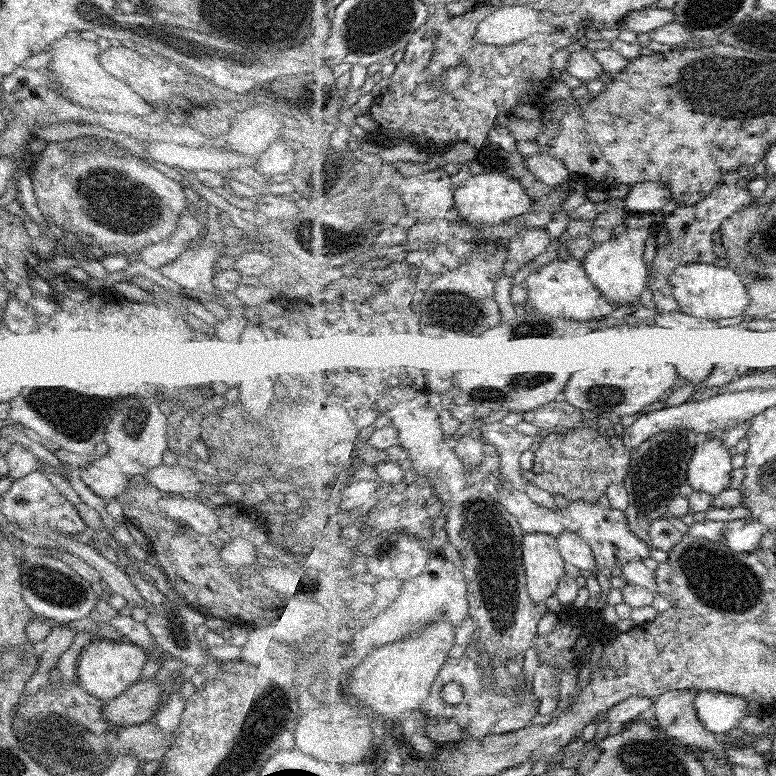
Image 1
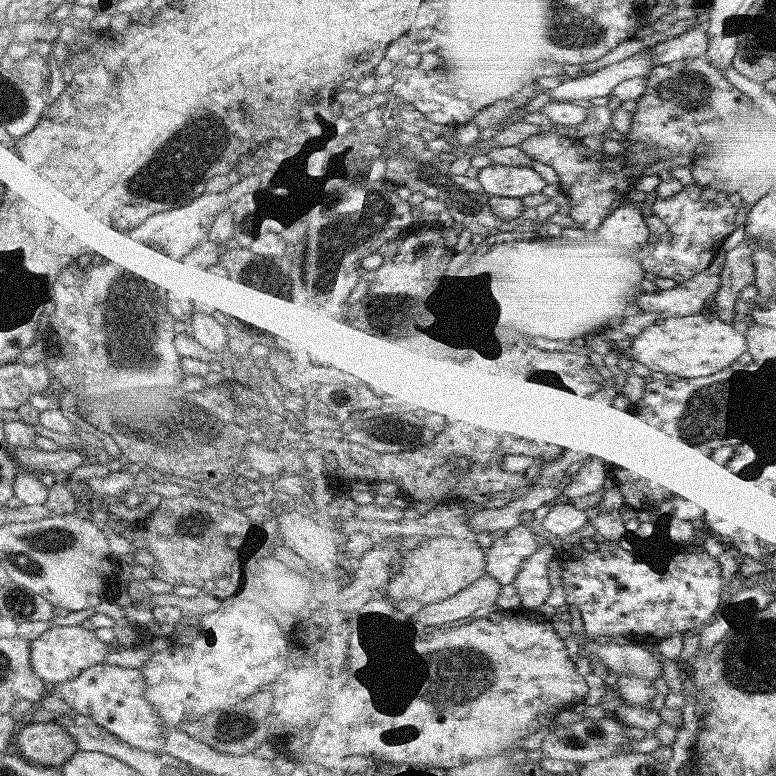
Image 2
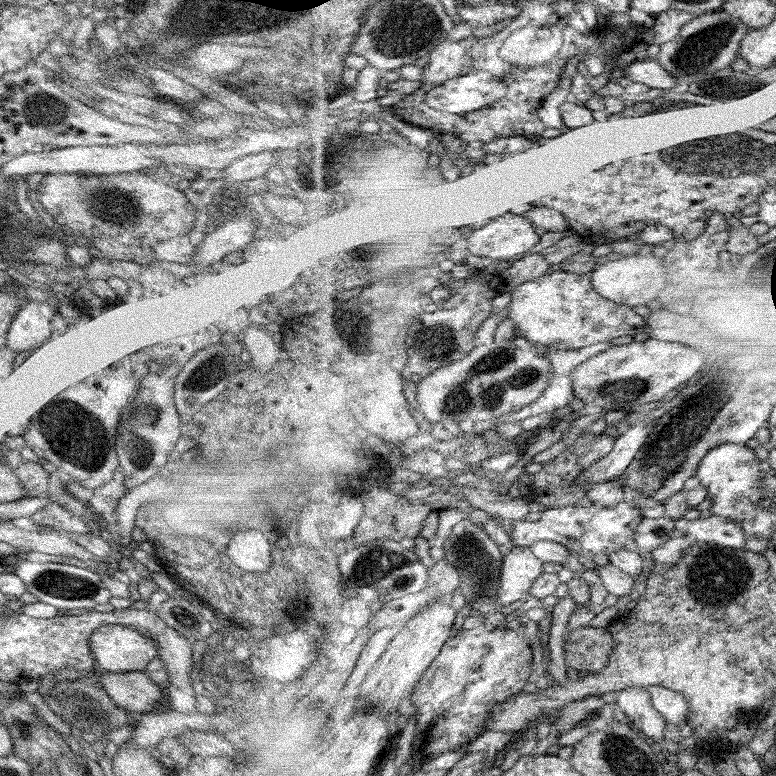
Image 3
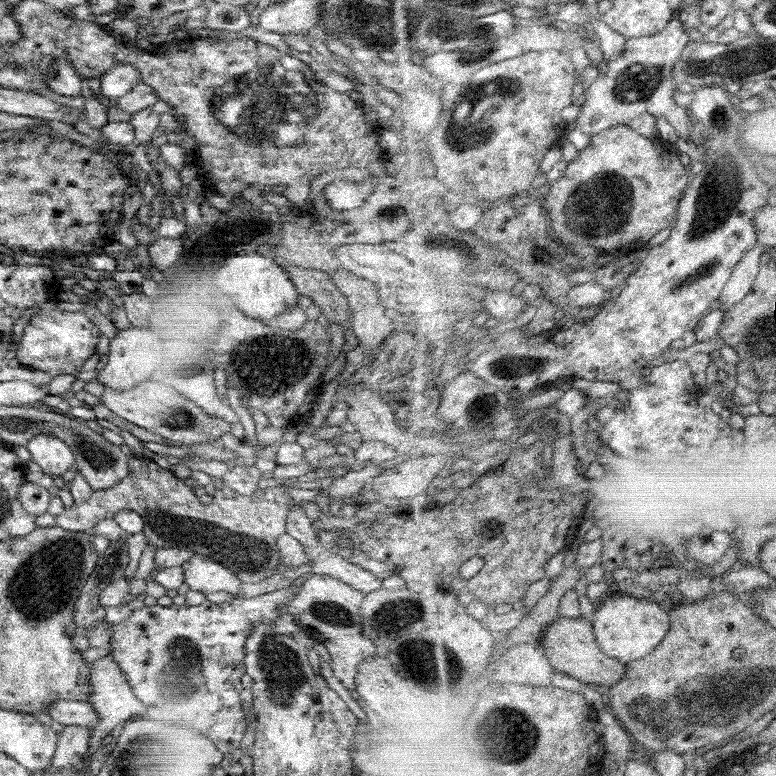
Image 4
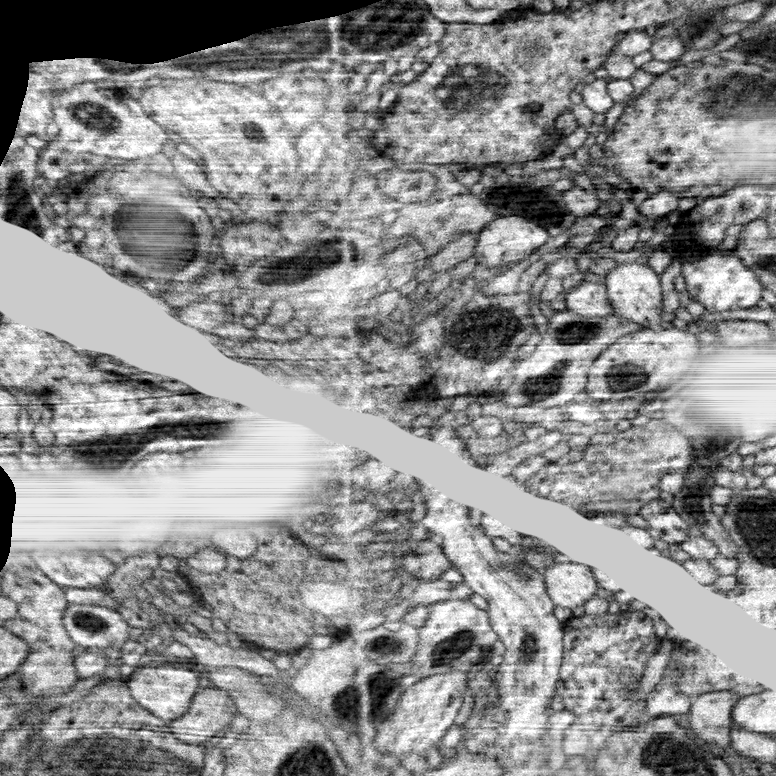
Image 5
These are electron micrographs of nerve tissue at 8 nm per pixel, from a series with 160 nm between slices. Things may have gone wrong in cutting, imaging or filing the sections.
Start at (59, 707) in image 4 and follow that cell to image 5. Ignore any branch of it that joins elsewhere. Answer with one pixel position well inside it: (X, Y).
(711, 716)

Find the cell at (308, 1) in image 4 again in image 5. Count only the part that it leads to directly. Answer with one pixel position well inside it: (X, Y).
(451, 9)

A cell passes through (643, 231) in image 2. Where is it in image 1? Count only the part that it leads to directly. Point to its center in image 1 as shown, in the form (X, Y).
(619, 269)

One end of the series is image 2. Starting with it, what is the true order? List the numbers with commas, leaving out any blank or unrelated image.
2, 3, 1, 5, 4

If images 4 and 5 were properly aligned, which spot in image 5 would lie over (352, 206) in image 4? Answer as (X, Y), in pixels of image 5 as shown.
(404, 199)

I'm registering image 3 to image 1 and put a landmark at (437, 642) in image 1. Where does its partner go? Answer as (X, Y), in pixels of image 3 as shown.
(430, 639)

